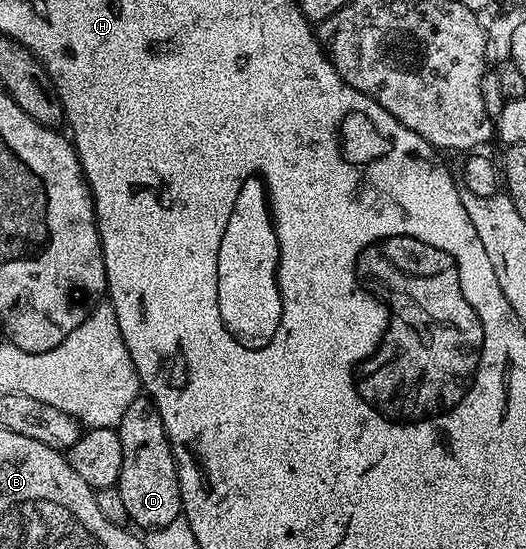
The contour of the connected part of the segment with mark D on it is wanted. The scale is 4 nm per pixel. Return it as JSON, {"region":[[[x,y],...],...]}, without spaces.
{"region":[[[138,396],[123,412],[123,420],[115,427],[119,444],[123,444],[123,468],[119,472],[116,489],[123,496],[123,508],[127,508],[127,519],[134,527],[142,526],[142,531],[157,530],[163,524],[182,517],[181,485],[177,475],[177,465],[173,459],[173,449],[167,440],[163,420],[148,397]]]}

